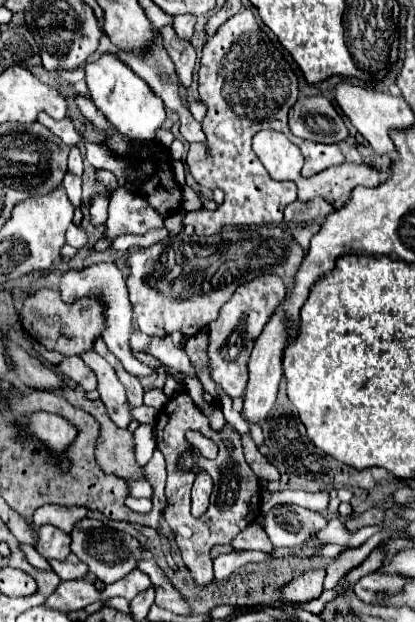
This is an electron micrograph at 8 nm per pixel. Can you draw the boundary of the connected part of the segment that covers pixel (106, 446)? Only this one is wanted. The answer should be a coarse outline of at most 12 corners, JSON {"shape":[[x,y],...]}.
{"shape":[[61,388],[74,406],[92,414],[102,428],[98,464],[126,480],[142,480],[134,434],[118,428],[104,402],[83,391]]}

